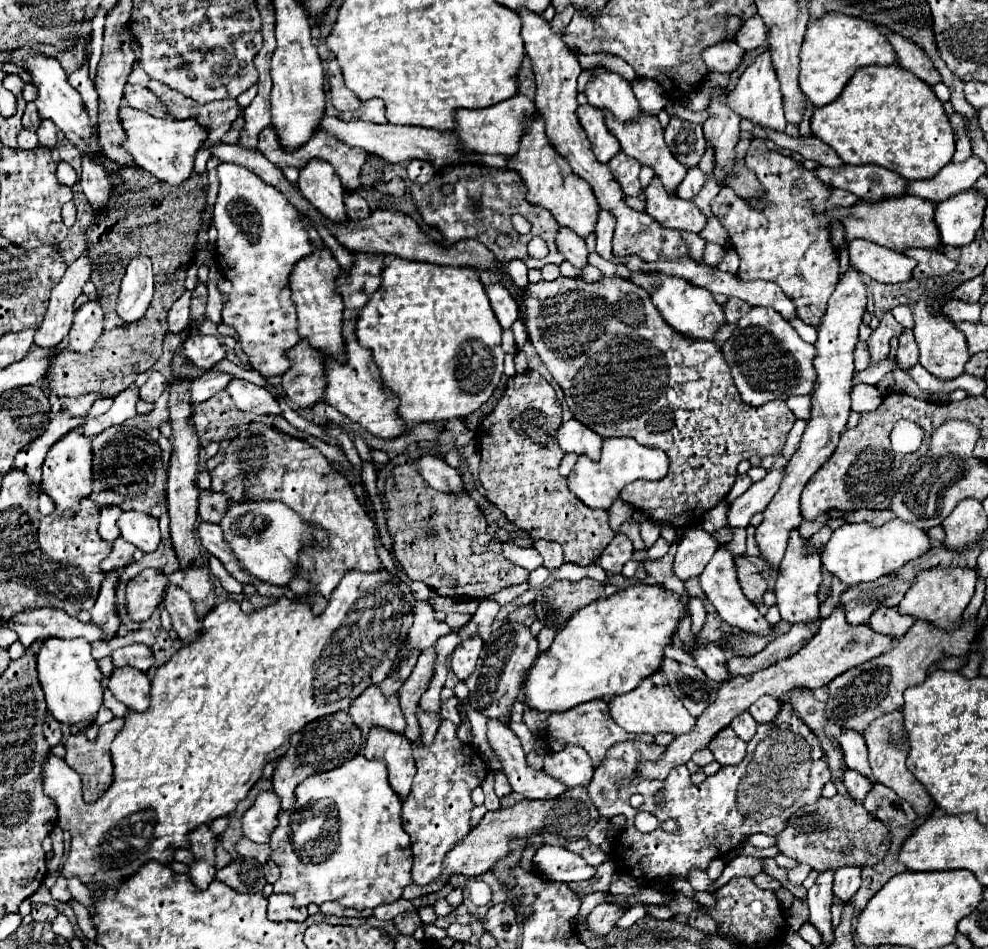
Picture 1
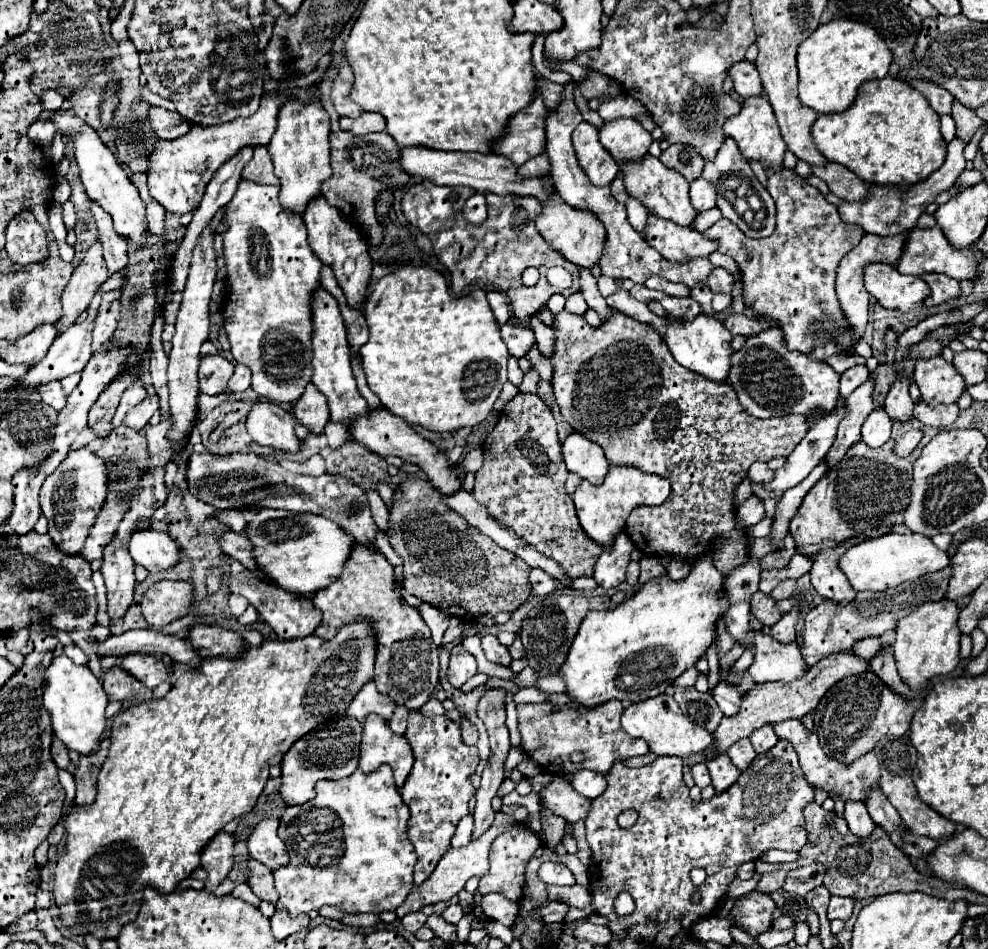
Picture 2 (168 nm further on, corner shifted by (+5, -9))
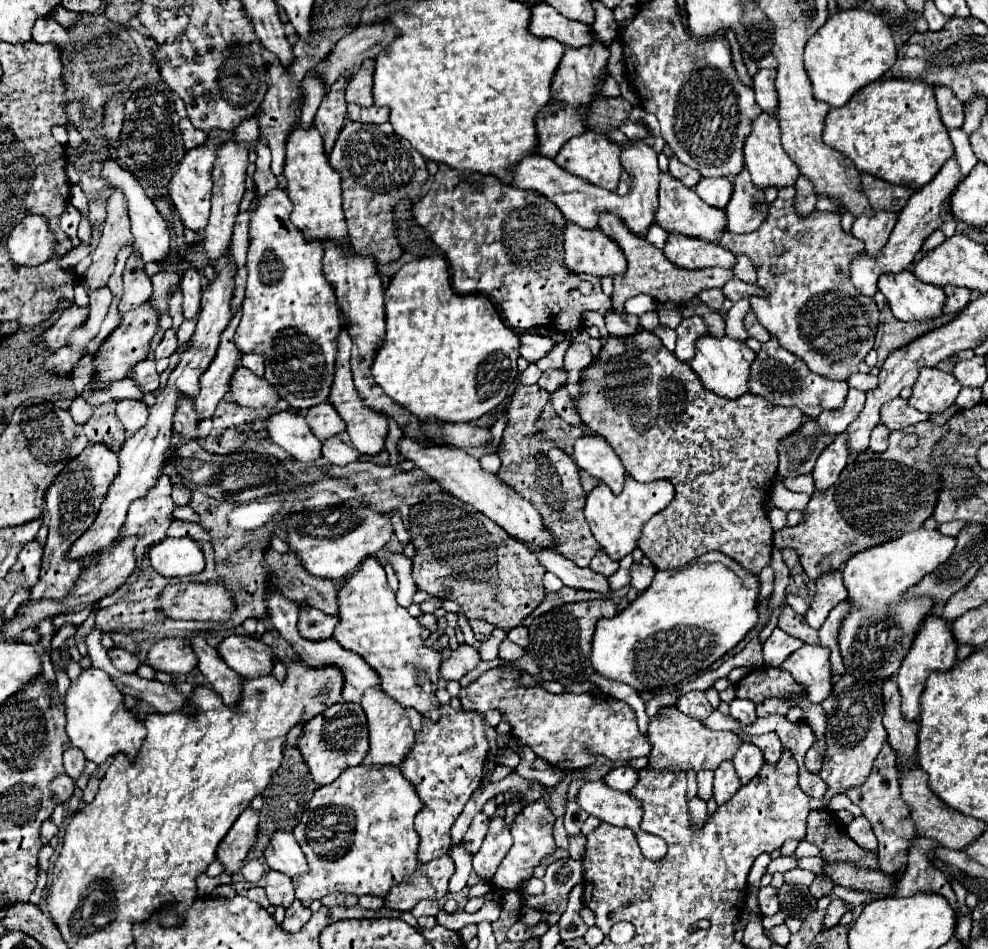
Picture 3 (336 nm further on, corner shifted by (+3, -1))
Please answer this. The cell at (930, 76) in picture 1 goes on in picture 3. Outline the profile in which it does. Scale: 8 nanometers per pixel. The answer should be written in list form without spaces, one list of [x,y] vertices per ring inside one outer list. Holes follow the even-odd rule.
[[[936,86],[936,100],[938,100],[938,110],[942,116],[942,122],[946,128],[962,128],[964,124],[964,104],[946,90],[946,86]]]

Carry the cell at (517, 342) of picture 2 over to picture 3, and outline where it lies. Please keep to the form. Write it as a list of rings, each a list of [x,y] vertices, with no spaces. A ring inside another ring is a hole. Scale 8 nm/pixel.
[[[522,334],[520,336],[520,354],[524,360],[528,360],[530,364],[538,362],[540,358],[544,358],[554,346],[556,346],[556,340],[552,338],[542,338],[538,334]]]

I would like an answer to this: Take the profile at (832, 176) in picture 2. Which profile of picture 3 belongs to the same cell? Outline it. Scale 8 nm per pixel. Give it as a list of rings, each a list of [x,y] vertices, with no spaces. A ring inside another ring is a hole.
[[[862,174],[862,188],[874,210],[886,208],[888,212],[896,212],[896,214],[906,206],[908,198],[916,192],[906,186],[896,186],[896,184],[884,182],[872,174]]]

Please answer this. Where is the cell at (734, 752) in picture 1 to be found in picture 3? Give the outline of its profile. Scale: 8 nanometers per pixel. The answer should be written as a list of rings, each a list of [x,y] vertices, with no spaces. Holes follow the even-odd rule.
[[[722,762],[718,770],[714,772],[714,800],[716,804],[726,804],[740,788],[738,774],[734,774],[734,764],[732,762]]]

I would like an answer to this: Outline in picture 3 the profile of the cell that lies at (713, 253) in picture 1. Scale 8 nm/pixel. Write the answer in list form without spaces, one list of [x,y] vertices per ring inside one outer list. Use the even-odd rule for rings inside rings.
[[[732,278],[730,282],[726,282],[726,286],[722,288],[722,292],[724,292],[724,296],[730,298],[732,302],[738,302],[740,298],[766,296],[766,292],[764,292],[760,286],[756,286],[756,284],[746,284],[746,282],[738,280],[738,278]]]

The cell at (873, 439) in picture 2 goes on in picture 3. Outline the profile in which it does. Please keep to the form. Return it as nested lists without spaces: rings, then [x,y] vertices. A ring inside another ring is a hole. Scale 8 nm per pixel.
[[[878,424],[878,426],[872,430],[868,450],[870,450],[870,452],[884,452],[884,450],[888,448],[888,436],[890,436],[890,430],[886,430],[882,424]]]

